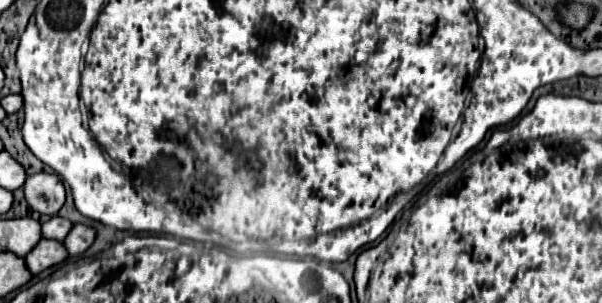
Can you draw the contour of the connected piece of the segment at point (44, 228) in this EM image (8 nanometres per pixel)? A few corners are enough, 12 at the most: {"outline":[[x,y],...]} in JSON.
{"outline":[[55,215],[41,225],[45,239],[63,241],[73,227]]}

